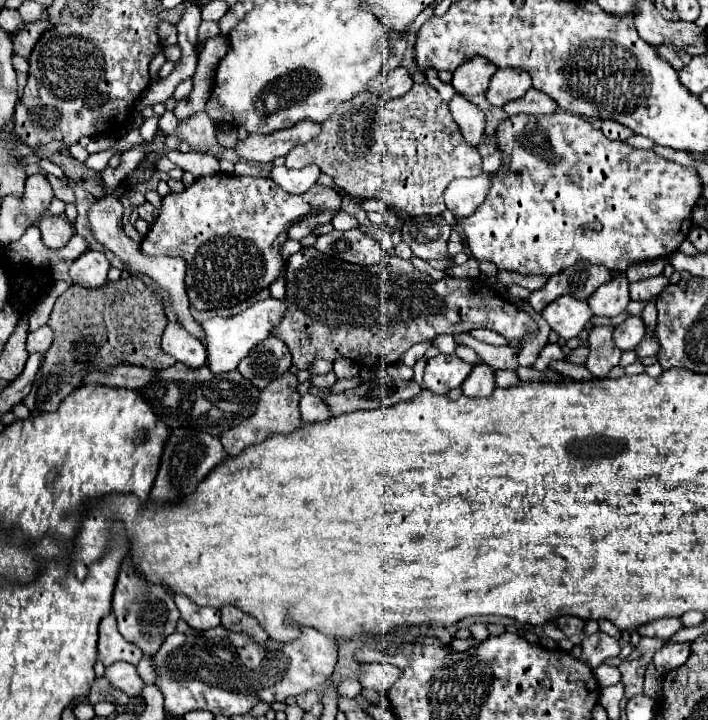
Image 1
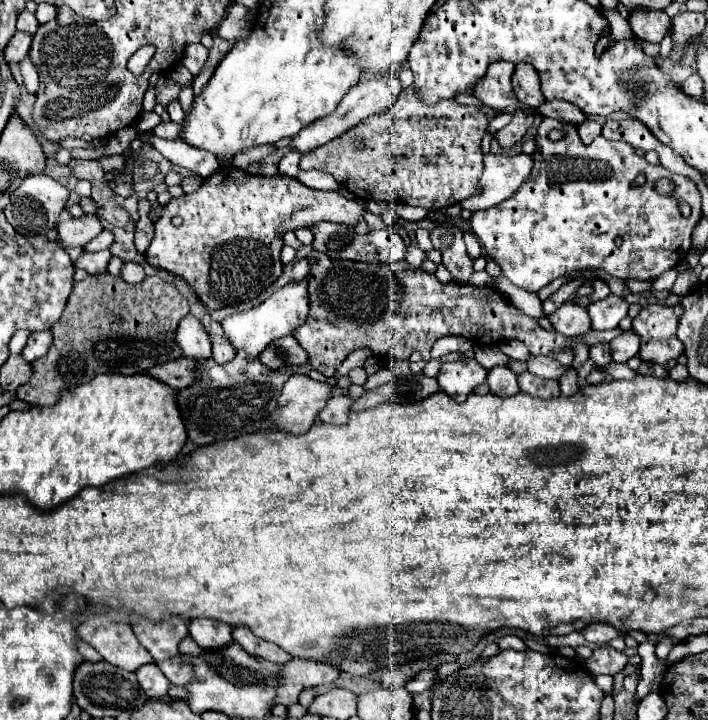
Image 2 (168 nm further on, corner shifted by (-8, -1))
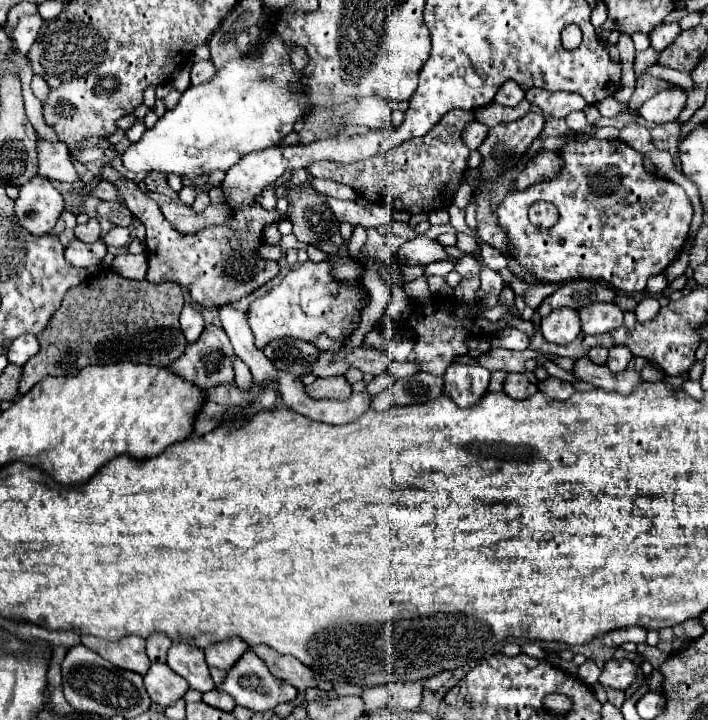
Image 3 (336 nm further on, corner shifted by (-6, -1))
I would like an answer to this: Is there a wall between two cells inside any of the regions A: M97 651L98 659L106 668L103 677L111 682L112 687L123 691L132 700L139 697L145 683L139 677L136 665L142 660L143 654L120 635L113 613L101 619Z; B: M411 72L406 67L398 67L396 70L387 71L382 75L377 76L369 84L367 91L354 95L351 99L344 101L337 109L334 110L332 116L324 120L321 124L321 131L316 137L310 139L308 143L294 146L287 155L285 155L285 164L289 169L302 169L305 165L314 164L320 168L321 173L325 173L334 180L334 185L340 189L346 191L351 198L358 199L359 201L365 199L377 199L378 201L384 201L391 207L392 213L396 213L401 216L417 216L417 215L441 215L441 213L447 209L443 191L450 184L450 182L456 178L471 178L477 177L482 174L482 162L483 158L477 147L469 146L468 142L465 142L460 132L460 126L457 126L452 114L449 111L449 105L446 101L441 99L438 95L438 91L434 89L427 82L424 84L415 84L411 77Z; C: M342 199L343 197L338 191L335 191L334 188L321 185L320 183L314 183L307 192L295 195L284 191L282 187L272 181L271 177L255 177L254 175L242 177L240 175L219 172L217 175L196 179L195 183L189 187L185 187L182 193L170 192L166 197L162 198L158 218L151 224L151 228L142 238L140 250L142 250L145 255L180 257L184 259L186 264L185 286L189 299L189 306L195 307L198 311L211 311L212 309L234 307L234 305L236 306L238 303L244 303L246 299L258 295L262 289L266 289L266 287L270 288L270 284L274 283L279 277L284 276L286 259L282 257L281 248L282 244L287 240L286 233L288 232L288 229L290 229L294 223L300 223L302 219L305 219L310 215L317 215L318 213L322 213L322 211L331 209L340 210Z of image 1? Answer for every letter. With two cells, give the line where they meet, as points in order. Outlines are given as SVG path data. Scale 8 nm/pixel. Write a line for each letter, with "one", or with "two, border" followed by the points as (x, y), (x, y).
A: two, border (135, 666), (130, 662), (120, 660), (105, 667)
B: two, border (414, 83), (405, 94), (391, 99), (383, 99), (376, 93), (367, 91)
C: one

